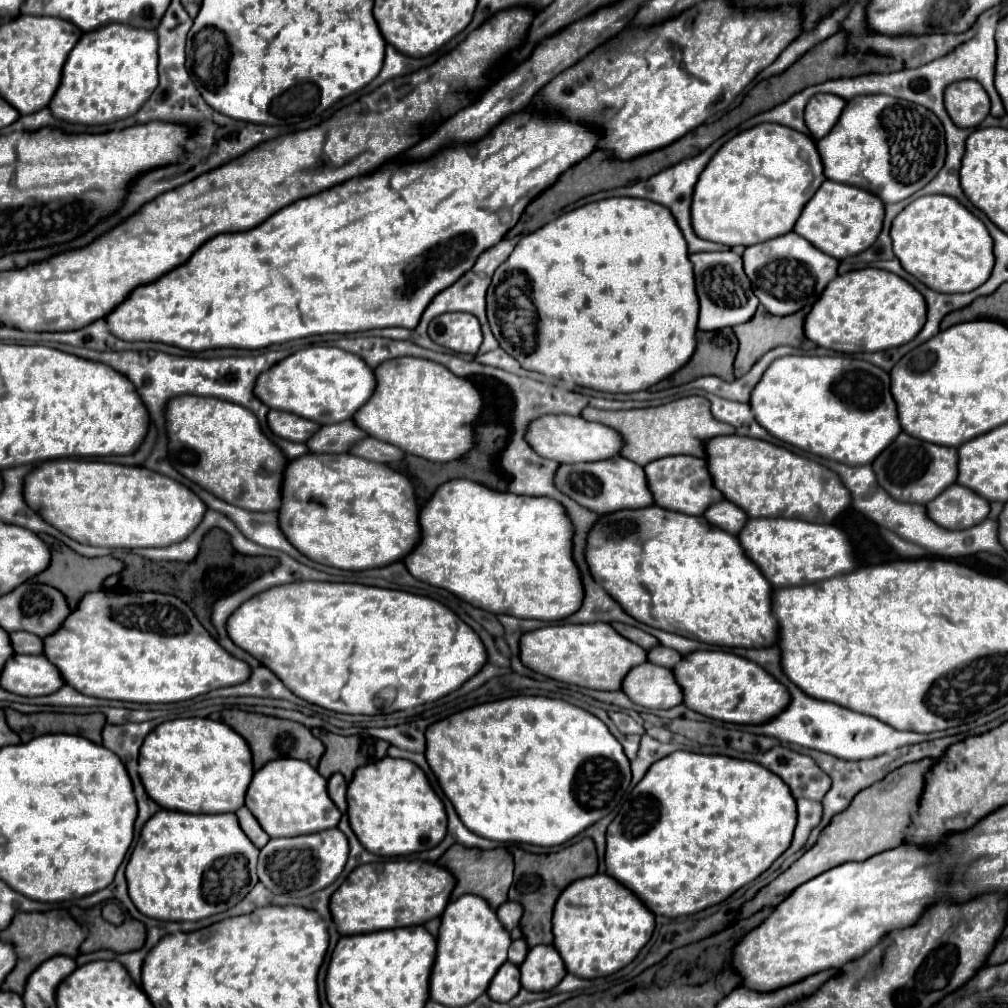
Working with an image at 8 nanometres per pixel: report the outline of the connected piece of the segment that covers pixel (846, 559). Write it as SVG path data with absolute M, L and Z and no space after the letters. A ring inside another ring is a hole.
M750 518L746 530L738 534L738 540L774 588L822 582L840 574L854 572L860 566L850 536L834 524L814 524L786 518Z

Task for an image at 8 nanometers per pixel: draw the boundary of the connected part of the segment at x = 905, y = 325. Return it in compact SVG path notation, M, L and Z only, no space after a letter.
M878 268L854 270L836 276L812 306L804 322L806 336L822 348L844 354L880 352L898 348L916 338L926 324L924 296L904 278Z

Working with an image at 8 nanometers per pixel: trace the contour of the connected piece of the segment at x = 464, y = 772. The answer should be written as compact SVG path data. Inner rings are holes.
M512 696L478 704L428 726L426 758L468 830L496 842L524 842L544 848L560 846L608 816L632 780L630 762L620 742L600 718L546 696Z

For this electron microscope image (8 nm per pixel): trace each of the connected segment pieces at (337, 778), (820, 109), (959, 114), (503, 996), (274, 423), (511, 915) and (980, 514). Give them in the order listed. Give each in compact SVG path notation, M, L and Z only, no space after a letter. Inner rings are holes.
M334 774L334 776L328 780L328 794L330 794L330 798L334 800L334 804L338 806L338 810L340 810L342 814L346 814L346 810L348 810L346 790L348 790L348 784L346 784L346 780L344 780L342 774Z
M816 94L814 98L810 98L804 112L804 120L814 140L824 138L824 134L832 130L844 106L846 106L846 100L836 94Z
M958 80L944 90L950 118L960 128L976 128L990 112L990 98L976 80Z
M502 964L500 970L496 972L496 976L492 978L486 994L494 1000L494 1002L508 1002L510 998L514 998L520 990L520 970L516 964Z
M280 410L268 412L268 426L276 436L292 442L308 442L308 438L316 434L320 428L318 422L300 418L290 412L280 412Z
M504 902L504 904L496 910L496 914L498 914L498 920L502 922L502 926L504 926L508 932L512 932L512 928L518 926L518 920L520 920L520 916L522 916L522 906L518 906L516 902Z
M966 486L946 488L934 502L926 504L930 518L948 530L958 530L982 522L990 512L990 502Z

